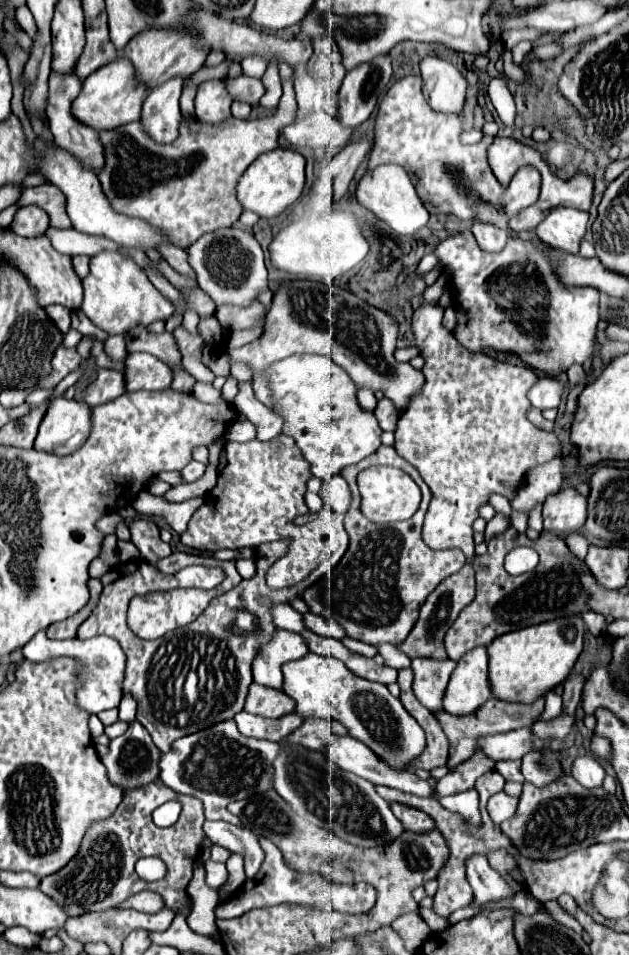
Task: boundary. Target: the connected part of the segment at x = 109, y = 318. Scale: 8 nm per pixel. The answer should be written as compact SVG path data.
M101 251L91 257L91 273L83 279L85 299L81 311L109 335L127 335L135 327L149 327L155 321L167 321L177 311L153 283L145 271L123 251Z

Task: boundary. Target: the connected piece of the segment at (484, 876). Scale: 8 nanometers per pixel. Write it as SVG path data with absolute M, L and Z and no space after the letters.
M471 855L467 859L465 871L467 871L467 881L473 887L475 897L473 897L471 907L459 909L459 911L453 912L453 915L449 915L449 923L458 923L477 915L479 905L483 905L483 903L503 899L503 897L513 897L513 889L501 879L501 875L497 871L493 871L489 867L489 863L483 855Z

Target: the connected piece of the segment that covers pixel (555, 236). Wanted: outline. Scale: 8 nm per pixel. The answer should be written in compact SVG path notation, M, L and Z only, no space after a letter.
M557 209L549 213L535 229L537 237L553 249L579 253L579 243L585 235L589 215L577 209Z

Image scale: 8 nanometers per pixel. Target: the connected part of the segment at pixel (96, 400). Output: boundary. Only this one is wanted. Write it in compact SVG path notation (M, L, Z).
M99 369L95 381L87 387L85 401L89 405L101 405L105 401L113 401L125 393L125 377L113 369Z

